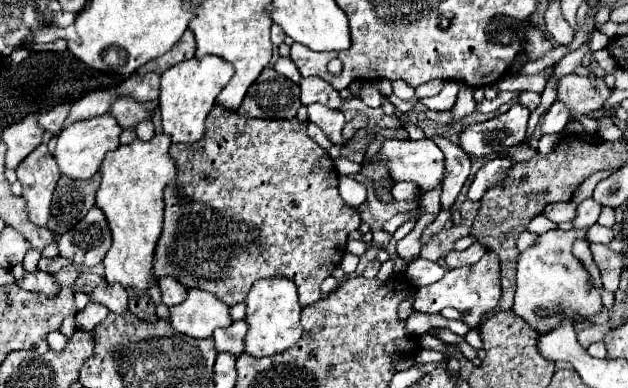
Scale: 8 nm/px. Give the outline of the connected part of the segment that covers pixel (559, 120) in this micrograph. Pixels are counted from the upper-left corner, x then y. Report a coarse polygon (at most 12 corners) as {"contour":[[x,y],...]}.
{"contour":[[554,102],[542,118],[542,134],[562,132],[570,120],[568,108]]}

